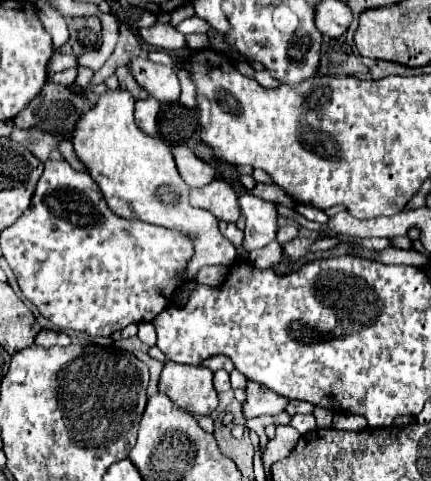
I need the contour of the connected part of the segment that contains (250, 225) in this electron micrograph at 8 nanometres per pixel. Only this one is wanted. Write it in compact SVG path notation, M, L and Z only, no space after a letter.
M246 192L238 198L240 210L246 218L244 230L276 230L276 206L262 198L256 198L252 192Z

